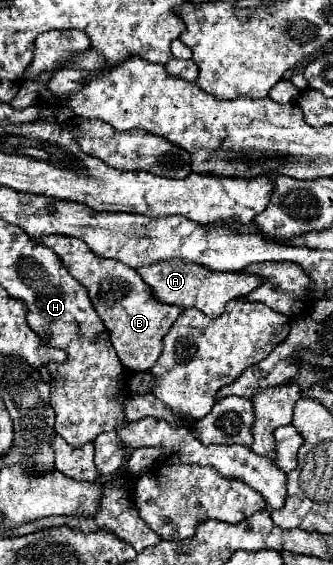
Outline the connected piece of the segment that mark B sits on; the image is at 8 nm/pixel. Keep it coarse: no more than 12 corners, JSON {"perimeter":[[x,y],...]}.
{"perimeter":[[50,235],[88,289],[122,365],[150,369],[184,309],[158,303],[132,267]]}

